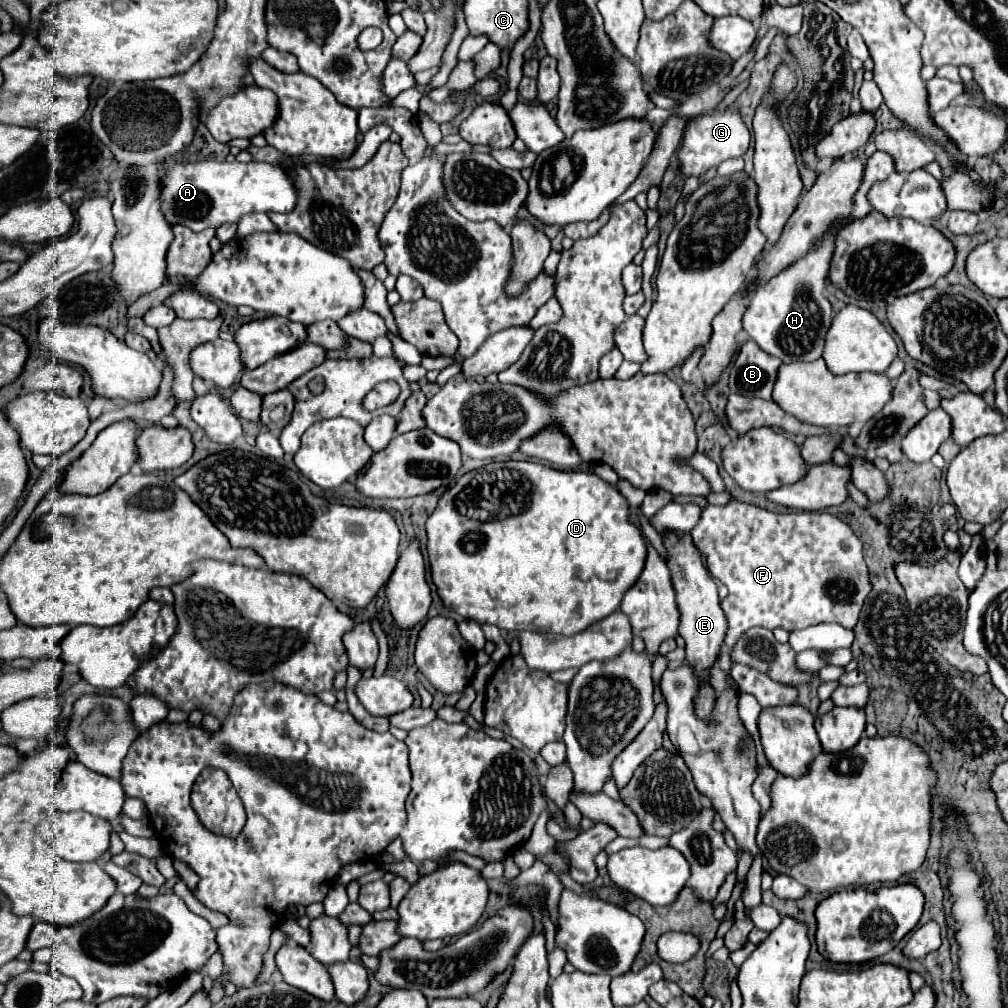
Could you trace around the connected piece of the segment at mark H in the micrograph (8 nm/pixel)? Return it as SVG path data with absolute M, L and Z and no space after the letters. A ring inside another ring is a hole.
M875 152L865 162L863 182L853 198L851 214L847 218L837 218L829 226L825 236L813 242L813 248L803 258L795 260L791 266L781 270L769 282L759 284L759 290L755 290L755 298L751 298L751 306L743 316L743 328L767 354L783 362L797 362L797 360L813 362L823 354L825 336L833 320L833 310L829 300L823 296L823 290L825 290L825 280L829 276L829 262L835 250L835 238L841 228L849 226L855 220L863 220L873 210L871 202L867 200L867 192L875 182L885 180L891 172L895 172L891 156L885 152ZM803 288L807 290L803 292Z

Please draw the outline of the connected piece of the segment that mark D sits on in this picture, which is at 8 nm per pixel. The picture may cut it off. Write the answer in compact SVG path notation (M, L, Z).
M513 460L491 462L471 472L465 472L439 498L435 512L429 516L425 524L425 530L427 530L427 552L429 552L429 564L431 564L431 578L433 578L433 584L437 586L437 594L443 600L445 608L457 612L459 616L467 620L475 620L479 624L493 624L507 632L533 630L533 632L541 632L547 636L569 636L613 614L619 608L621 598L627 592L627 586L631 586L631 582L635 582L635 578L639 576L639 570L643 570L643 558L647 550L641 530L637 526L631 526L629 522L629 504L617 492L615 486L603 482L599 476L587 470L563 472L563 470L553 470L549 466L543 466L543 464L513 462Z

